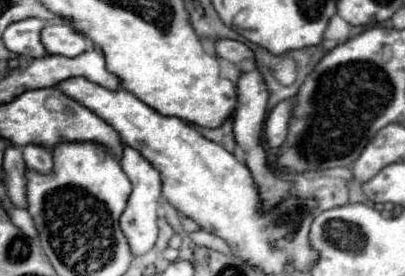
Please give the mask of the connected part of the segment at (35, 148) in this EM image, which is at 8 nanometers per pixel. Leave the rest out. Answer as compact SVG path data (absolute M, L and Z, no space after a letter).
M27 145L23 149L23 159L31 171L41 171L41 175L53 173L53 155L39 145Z

